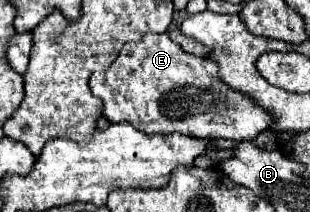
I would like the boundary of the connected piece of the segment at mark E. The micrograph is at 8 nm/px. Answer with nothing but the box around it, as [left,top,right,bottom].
[92,34,270,140]

